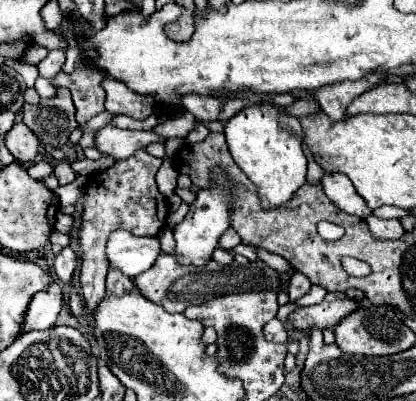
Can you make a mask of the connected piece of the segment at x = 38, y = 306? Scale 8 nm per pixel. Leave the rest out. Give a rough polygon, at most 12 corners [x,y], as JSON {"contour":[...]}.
{"contour":[[48,284],[30,300],[20,334],[52,328],[64,292]]}

